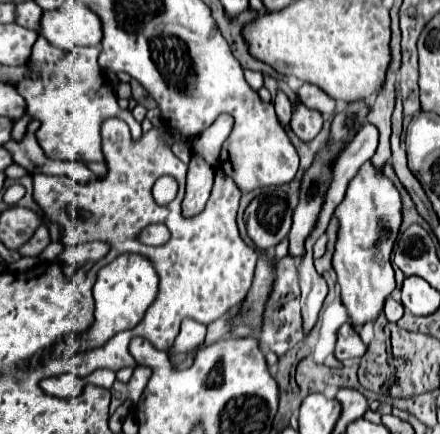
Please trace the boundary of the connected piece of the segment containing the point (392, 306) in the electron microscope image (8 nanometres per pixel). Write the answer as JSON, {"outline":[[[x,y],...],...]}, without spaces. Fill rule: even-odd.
{"outline":[[[387,299],[385,301],[385,315],[387,315],[387,319],[391,321],[391,323],[397,323],[401,317],[403,317],[403,305],[399,303],[399,301],[395,301],[395,299]]]}

